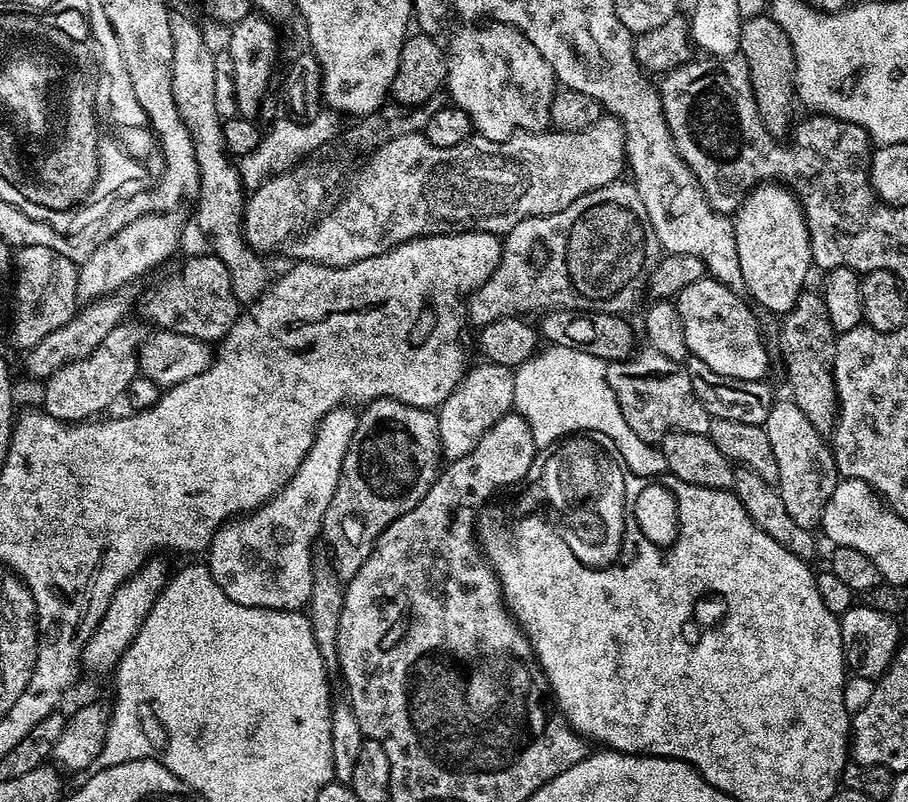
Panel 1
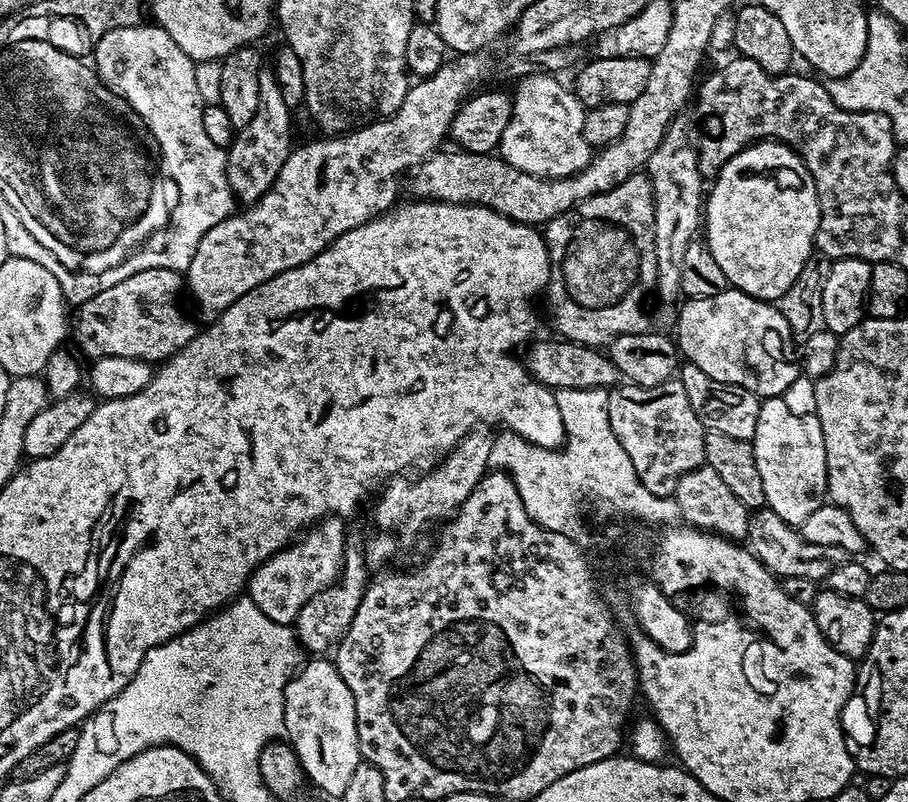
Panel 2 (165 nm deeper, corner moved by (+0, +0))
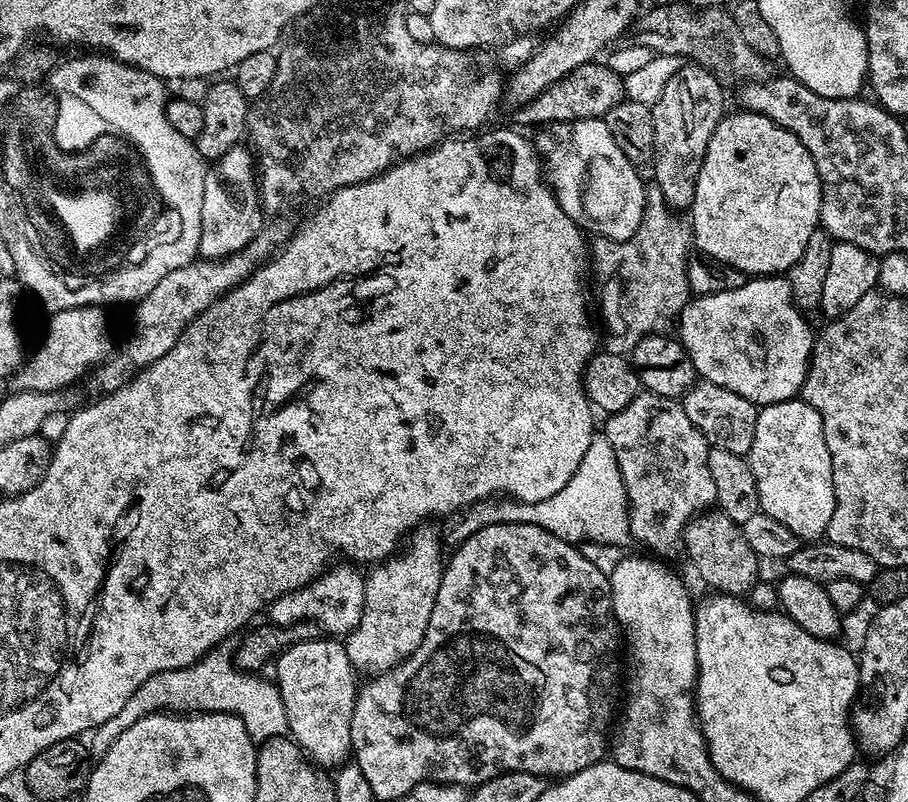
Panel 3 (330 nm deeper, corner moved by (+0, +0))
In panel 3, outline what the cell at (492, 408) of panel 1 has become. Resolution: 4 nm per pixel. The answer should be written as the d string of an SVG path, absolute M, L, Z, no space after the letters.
M432 526L413 531L399 555L377 563L369 571L373 572L364 576L362 618L358 627L343 641L346 654L357 673L379 674L397 668L407 656L418 650L426 634L446 563L440 532L428 527Z

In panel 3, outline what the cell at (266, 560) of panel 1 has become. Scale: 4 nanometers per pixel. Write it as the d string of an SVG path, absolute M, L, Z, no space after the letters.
M329 567L316 579L308 581L304 588L277 596L276 601L266 609L267 619L277 628L289 628L291 624L311 622L317 629L324 631L325 628L328 631L325 633L333 637L347 637L348 633L360 624L364 605L364 576L356 573L355 567L352 568Z

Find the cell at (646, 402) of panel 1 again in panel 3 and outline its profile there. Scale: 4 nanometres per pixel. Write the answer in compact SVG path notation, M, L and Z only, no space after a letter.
M641 391L628 406L611 413L606 420L608 421L602 428L602 435L616 451L622 482L628 491L628 521L632 530L632 540L645 544L649 553L668 558L672 547L681 543L684 528L693 516L715 505L714 478L710 478L708 465L709 442L700 433L698 426L694 426L694 422L686 418L686 410L679 399L671 400L665 396L656 396L652 392Z

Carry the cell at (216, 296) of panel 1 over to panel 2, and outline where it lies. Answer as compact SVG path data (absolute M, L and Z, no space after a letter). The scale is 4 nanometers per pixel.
M151 268L150 270L138 270L136 274L131 274L130 278L125 278L121 281L114 282L108 289L94 294L92 298L84 304L79 305L77 316L74 316L74 336L76 332L76 344L85 352L89 358L97 358L99 356L118 355L123 358L140 359L149 362L163 362L172 359L178 350L182 350L187 344L192 341L194 335L194 327L190 321L184 317L184 312L180 309L180 291L183 293L186 288L186 280L183 275L174 270L166 270L165 268Z

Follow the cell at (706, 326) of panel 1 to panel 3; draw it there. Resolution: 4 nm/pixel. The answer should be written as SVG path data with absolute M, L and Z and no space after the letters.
M783 275L761 276L759 278L749 279L742 286L734 290L726 290L718 294L709 296L697 296L689 299L688 305L680 311L678 317L678 339L688 352L688 357L694 362L696 374L700 380L709 380L714 382L714 386L726 386L726 390L734 390L734 394L742 394L751 404L763 406L766 404L777 404L783 400L791 400L804 387L804 379L808 373L808 366L812 359L812 342L814 339L813 329L808 329L808 324L804 321L805 313L792 303L792 291L788 285L787 279Z

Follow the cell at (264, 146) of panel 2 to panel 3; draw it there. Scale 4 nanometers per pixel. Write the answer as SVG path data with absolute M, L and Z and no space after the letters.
M244 146L226 150L222 158L214 161L214 167L206 174L206 186L202 186L202 230L200 231L199 255L209 262L233 256L235 252L244 249L260 233L265 224L266 216L260 206L260 189L251 151Z

